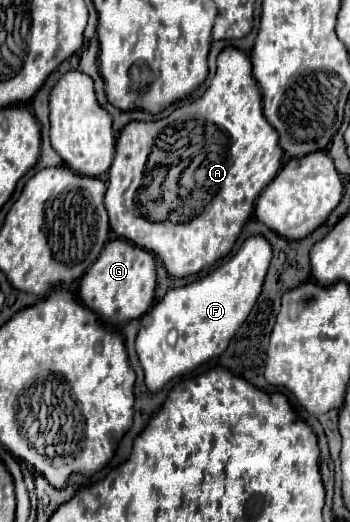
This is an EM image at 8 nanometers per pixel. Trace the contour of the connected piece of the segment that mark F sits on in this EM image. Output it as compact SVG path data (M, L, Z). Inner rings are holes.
M250 236L230 262L192 284L168 290L166 296L140 318L136 352L144 368L148 390L156 392L164 388L170 380L192 372L206 360L220 356L226 350L228 342L248 318L256 298L260 296L270 260L270 242L264 236ZM172 330L176 332L174 346L170 338Z

